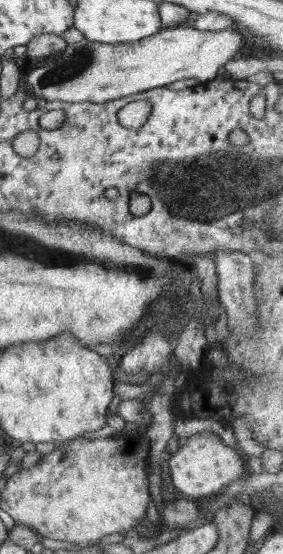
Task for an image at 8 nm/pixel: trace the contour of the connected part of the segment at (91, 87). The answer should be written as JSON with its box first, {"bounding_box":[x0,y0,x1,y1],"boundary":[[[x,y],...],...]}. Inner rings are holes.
{"bounding_box":[25,26,243,103],"boundary":[[[175,26],[163,28],[157,33],[131,43],[97,43],[83,38],[77,43],[68,44],[62,51],[63,62],[61,65],[61,52],[53,55],[49,65],[34,68],[25,75],[25,88],[34,97],[39,95],[47,102],[68,103],[101,103],[122,99],[129,95],[165,88],[169,84],[184,79],[194,79],[200,82],[210,82],[215,79],[219,67],[225,65],[235,57],[235,53],[243,47],[243,36],[235,28],[226,27],[211,31],[201,31],[194,27]]]}

